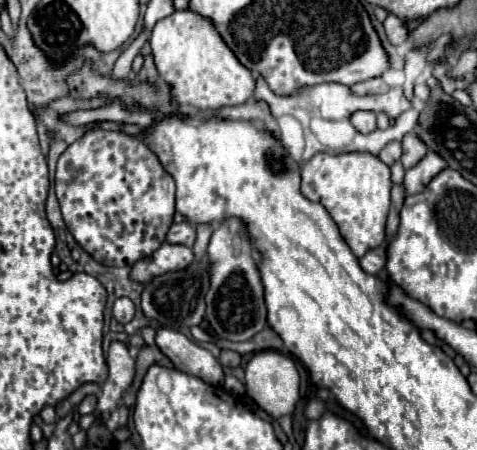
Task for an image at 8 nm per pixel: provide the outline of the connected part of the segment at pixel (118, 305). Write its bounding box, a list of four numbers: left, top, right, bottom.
[113,297,135,325]

